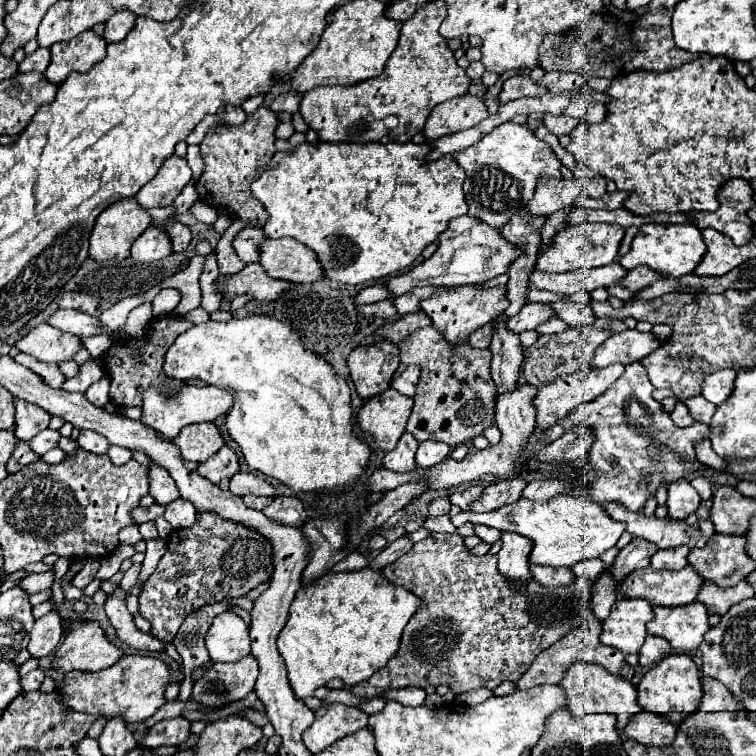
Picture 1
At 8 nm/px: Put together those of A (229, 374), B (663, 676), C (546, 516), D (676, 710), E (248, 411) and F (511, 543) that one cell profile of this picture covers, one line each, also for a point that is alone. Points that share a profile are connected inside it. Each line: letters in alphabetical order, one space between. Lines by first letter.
A E
B D
C
F

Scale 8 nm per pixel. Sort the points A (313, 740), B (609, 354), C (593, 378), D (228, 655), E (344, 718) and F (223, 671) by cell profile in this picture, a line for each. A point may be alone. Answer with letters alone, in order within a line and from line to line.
A E
B
C
D
F

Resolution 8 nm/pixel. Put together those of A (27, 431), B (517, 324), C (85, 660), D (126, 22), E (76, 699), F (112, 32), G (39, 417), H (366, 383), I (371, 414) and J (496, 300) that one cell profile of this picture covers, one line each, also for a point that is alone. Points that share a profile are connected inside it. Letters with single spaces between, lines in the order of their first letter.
A G
B
C
D F
E
H
I
J

